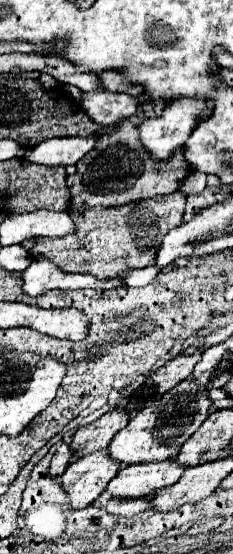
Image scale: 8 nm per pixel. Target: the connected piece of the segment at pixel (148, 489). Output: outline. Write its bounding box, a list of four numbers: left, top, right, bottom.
[107,460,187,498]

